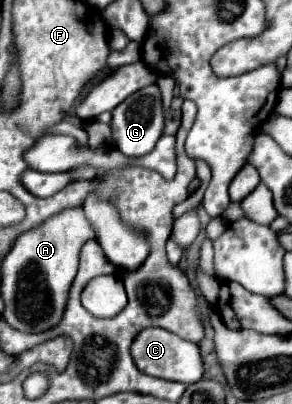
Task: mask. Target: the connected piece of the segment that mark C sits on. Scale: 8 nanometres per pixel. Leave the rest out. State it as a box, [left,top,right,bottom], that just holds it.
[131,328,203,384]

